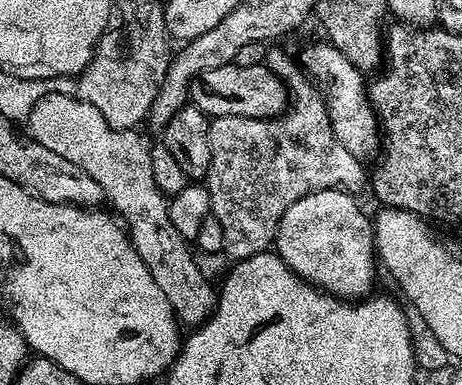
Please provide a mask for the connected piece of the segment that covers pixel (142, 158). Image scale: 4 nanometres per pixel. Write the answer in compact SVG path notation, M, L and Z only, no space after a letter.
M70 93L44 96L26 116L24 126L30 139L44 145L44 149L52 149L52 153L60 153L72 165L80 165L104 189L108 203L118 210L117 218L124 224L130 243L140 253L140 261L144 261L148 273L152 273L152 281L168 297L179 324L187 323L190 329L201 327L218 304L218 291L198 268L191 244L180 237L172 225L172 217L168 217L167 196L156 189L152 177L151 144L145 143L137 130L118 131L110 127L100 109Z

